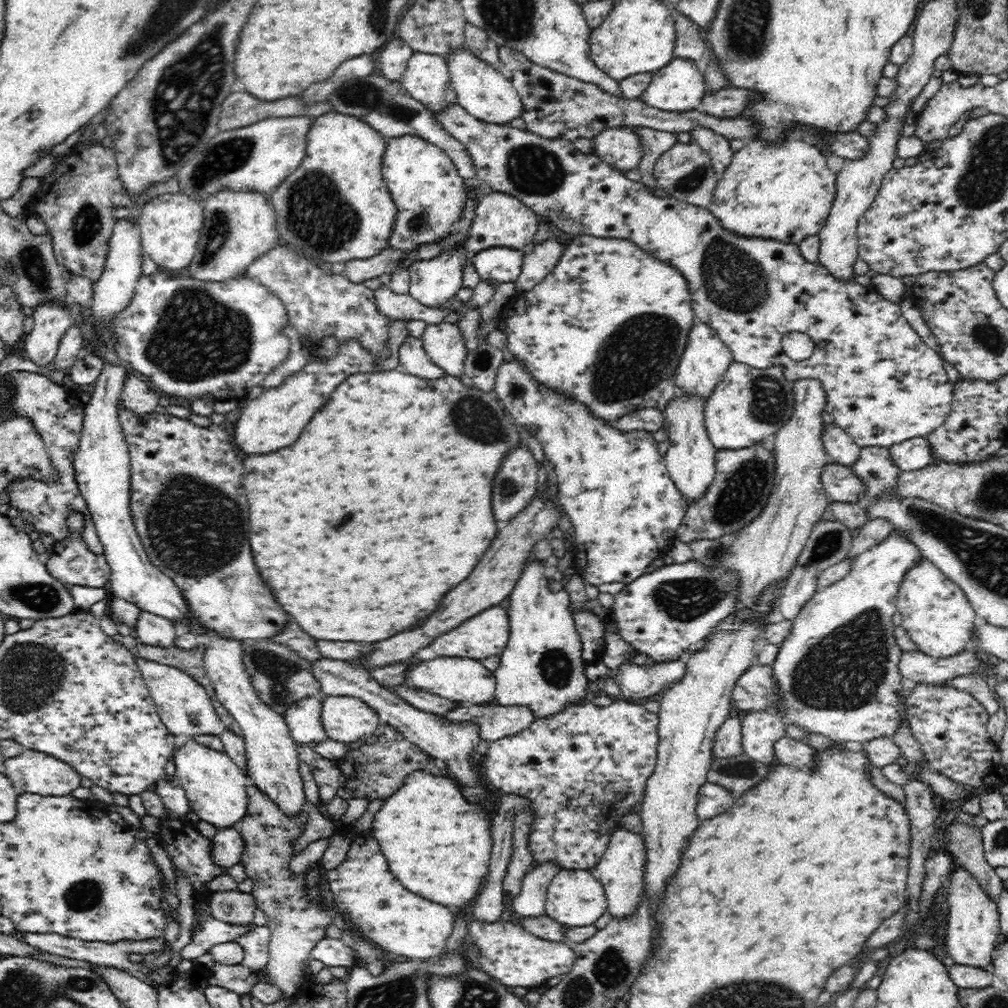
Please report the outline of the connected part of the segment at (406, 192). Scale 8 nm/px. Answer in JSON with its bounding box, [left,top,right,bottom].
[382,134,467,250]

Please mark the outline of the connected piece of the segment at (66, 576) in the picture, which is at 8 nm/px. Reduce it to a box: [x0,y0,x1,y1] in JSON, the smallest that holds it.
[43,510,111,588]

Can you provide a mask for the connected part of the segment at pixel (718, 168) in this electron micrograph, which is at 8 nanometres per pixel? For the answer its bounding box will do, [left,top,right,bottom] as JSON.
[691,127,735,179]

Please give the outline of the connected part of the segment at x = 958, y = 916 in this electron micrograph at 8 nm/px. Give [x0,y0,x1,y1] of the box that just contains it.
[943,865,1001,972]

